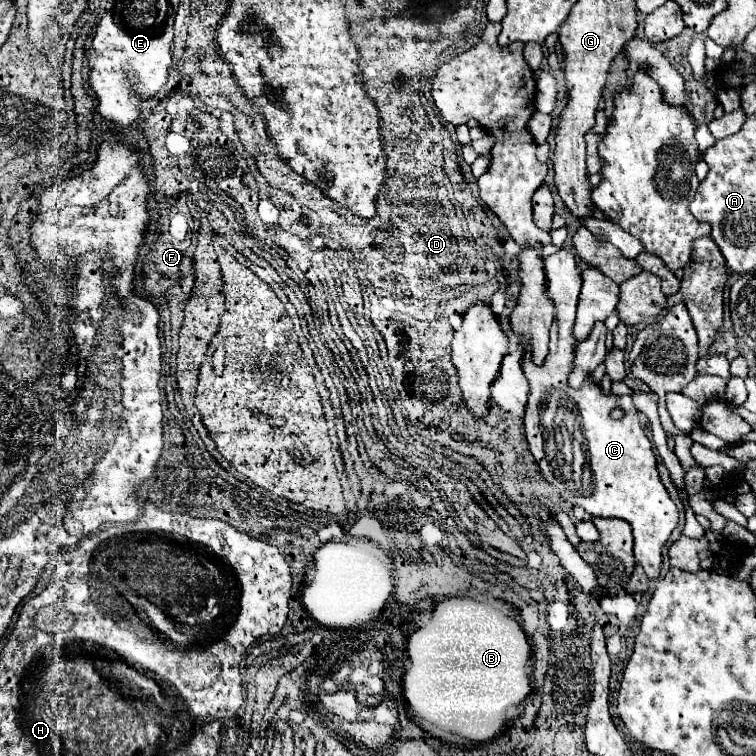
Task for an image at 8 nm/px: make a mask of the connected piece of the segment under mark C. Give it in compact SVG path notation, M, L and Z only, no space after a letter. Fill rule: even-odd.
M560 249L558 253L546 257L544 267L548 277L548 295L552 295L556 317L550 327L548 361L544 365L532 365L530 361L522 363L524 375L530 381L530 397L524 415L530 453L534 455L540 471L544 473L544 469L550 469L552 475L552 469L558 465L558 451L572 451L572 455L568 455L568 463L572 461L572 473L568 477L558 475L558 485L554 487L570 505L580 505L590 515L620 517L628 521L634 533L634 557L648 579L656 579L662 567L662 549L678 525L678 509L658 477L652 443L638 423L632 397L604 395L592 379L584 383L584 389L572 389L568 385L568 369L572 369L572 353L576 347L572 341L572 325L582 277L570 249ZM614 407L626 409L626 417L614 421L610 417L610 409ZM580 451L586 453L584 461L578 463L576 455Z

